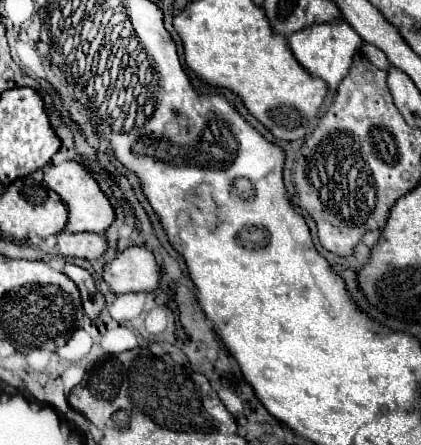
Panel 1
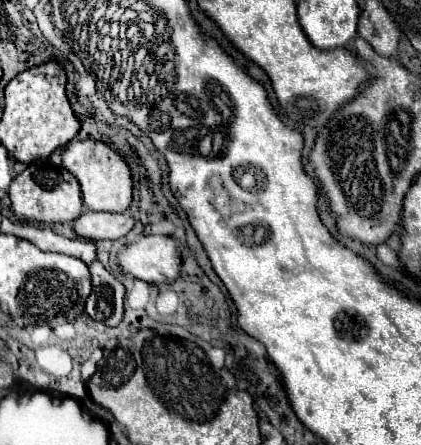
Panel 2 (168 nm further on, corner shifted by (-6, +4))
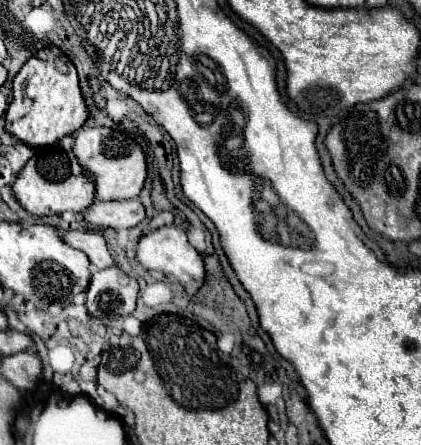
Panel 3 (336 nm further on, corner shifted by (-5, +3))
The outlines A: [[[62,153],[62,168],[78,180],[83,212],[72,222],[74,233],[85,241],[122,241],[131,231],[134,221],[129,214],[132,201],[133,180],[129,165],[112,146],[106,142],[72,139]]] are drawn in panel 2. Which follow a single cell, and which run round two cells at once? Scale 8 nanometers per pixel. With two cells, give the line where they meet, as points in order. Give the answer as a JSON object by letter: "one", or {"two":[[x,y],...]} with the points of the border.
{"A":{"two":[[84,211],[106,212],[127,211]]}}

